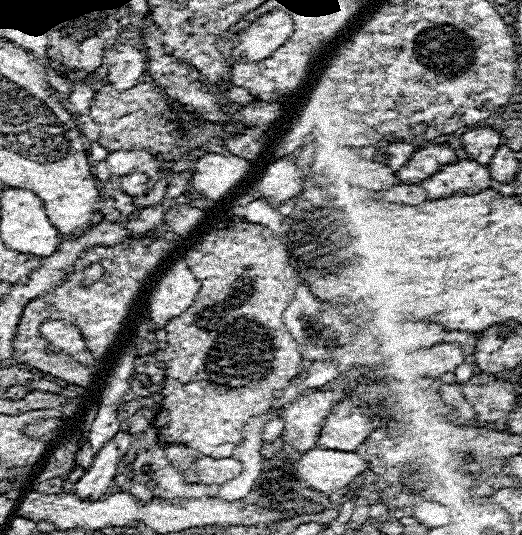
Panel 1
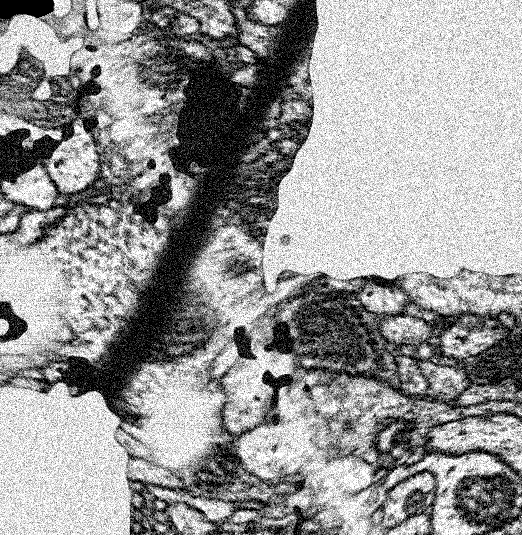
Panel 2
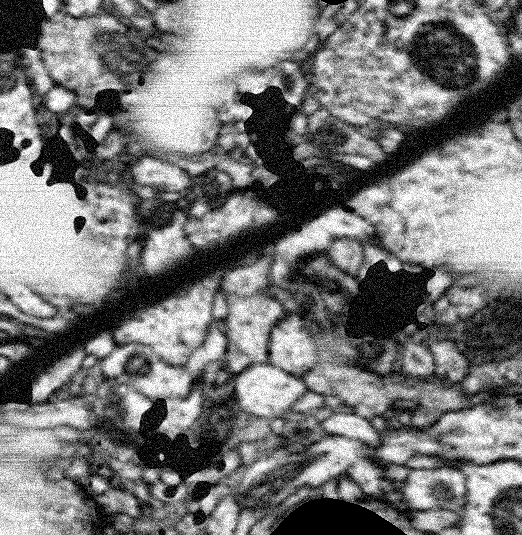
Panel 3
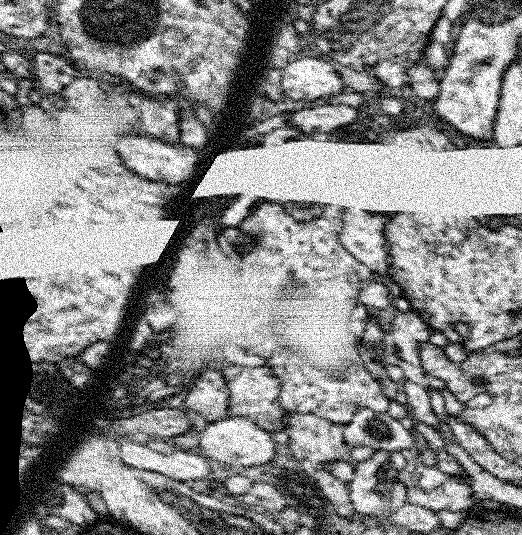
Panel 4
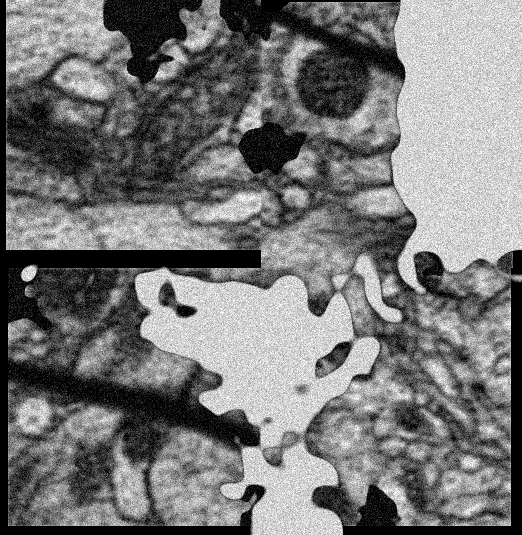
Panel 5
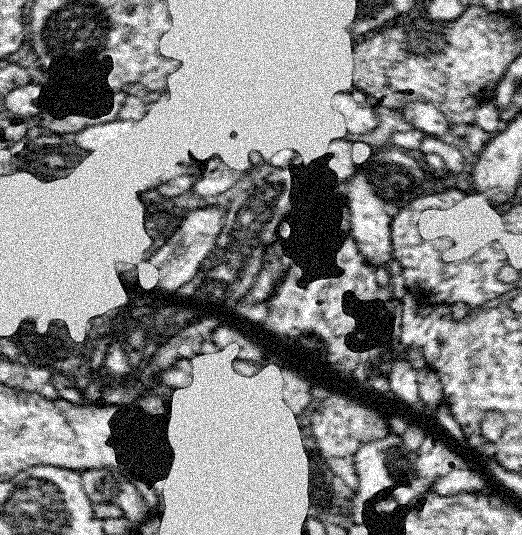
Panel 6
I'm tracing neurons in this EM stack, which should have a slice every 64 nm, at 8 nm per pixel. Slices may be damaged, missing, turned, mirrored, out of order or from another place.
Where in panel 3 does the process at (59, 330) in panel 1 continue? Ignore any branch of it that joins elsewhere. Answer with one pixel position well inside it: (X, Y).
(18, 293)

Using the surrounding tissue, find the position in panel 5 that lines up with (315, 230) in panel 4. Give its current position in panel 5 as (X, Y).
(91, 504)

